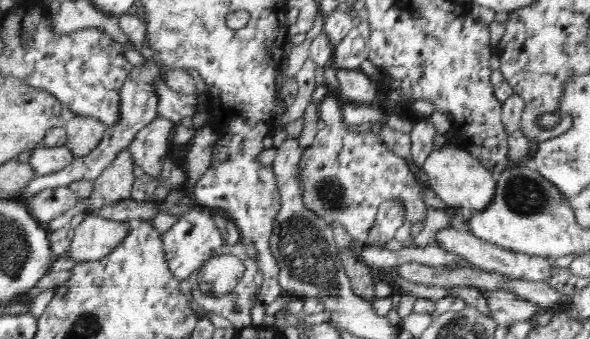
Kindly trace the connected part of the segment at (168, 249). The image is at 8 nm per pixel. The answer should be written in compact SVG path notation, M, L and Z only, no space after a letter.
M194 205L187 210L178 221L164 234L162 234L162 247L164 247L164 257L168 261L168 268L172 274L180 281L186 279L206 264L213 256L221 252L224 244L222 232L214 223L214 211L209 207Z

